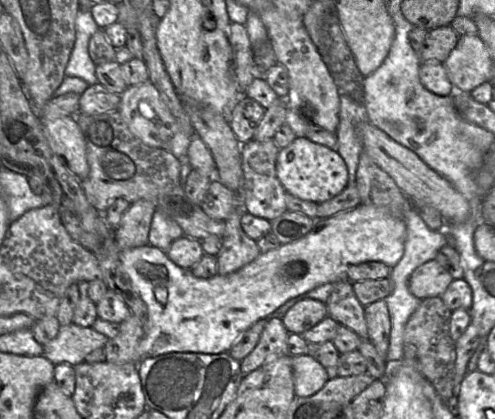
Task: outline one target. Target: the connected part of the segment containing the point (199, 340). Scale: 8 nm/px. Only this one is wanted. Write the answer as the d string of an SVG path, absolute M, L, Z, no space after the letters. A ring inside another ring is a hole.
M360 204L352 210L337 213L325 219L316 220L314 228L300 239L288 244L282 244L276 249L261 253L255 260L233 273L227 275L216 274L215 276L207 279L194 276L191 272L191 269L185 269L177 266L168 258L168 255L165 251L149 244L121 250L120 261L122 267L128 275L133 288L138 292L141 299L145 302L148 308L148 320L146 322L146 328L144 330L144 338L138 346L139 362L145 357L154 357L175 351L194 351L212 354L229 352L231 347L243 335L243 333L247 331L258 320L266 318L267 316L269 316L269 314L273 313L280 306L284 305L288 300L304 294L320 285L326 283L335 283L340 280L347 279L347 271L352 265L369 261L376 261L383 262L392 269L396 266L396 264L399 262L404 254L405 240L406 222L403 219L397 218L392 215L385 207L371 204Z

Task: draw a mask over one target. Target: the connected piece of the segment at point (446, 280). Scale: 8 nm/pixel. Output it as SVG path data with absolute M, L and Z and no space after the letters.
M435 259L417 267L409 279L410 292L419 299L441 296L453 278Z

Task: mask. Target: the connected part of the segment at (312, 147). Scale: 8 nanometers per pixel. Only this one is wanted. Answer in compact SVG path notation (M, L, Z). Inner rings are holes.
M296 137L290 145L279 150L276 176L286 193L316 204L330 200L348 185L348 169L340 154L306 137Z

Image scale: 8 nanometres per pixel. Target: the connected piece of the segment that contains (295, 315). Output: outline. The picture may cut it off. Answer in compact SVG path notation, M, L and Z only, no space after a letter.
M304 299L292 306L282 321L289 333L303 334L328 316L327 304L316 299Z

